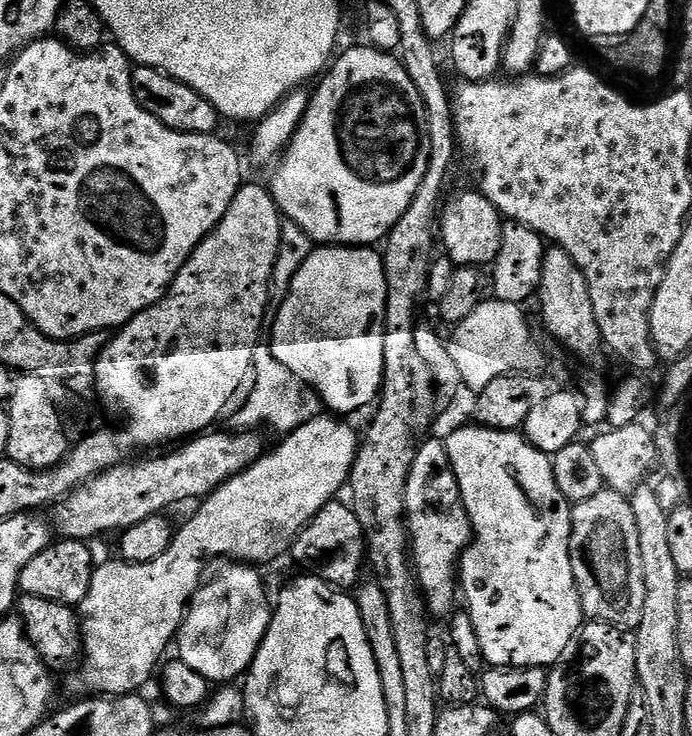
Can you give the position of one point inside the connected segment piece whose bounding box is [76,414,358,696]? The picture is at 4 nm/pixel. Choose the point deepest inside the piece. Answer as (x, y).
(132, 611)

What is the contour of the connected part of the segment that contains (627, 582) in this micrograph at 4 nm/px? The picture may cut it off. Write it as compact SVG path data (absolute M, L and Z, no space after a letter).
M605 490L573 507L570 562L574 566L574 582L578 586L585 617L592 622L612 624L615 628L636 629L638 622L642 622L646 582L642 582L642 550L638 546L638 526L634 526L632 501L625 493Z

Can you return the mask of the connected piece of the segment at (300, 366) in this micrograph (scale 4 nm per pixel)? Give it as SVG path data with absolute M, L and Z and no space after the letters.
M316 246L313 247L312 253L306 258L306 262L302 262L302 266L292 275L292 284L288 288L286 298L282 302L282 306L271 317L270 328L272 324L272 348L270 354L274 358L278 358L278 362L282 362L282 366L286 366L290 370L290 374L295 376L301 385L313 388L320 395L320 400L325 404L327 411L332 414L344 414L340 412L356 412L359 408L364 408L368 403L375 401L380 394L380 387L384 385L384 307L386 306L386 274L384 273L384 258L383 255L375 247L372 246Z

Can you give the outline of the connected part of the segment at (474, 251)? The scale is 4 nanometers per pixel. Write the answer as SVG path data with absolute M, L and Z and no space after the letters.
M479 190L460 192L457 196L449 195L442 208L438 220L438 236L442 241L443 251L453 265L466 268L483 269L498 258L498 250L502 246L502 230L505 219L500 211Z

